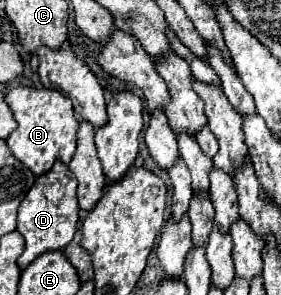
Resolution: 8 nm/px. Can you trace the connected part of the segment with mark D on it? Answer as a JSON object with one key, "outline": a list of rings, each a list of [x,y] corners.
{"outline":[[[56,162],[52,170],[38,176],[34,186],[28,190],[26,198],[18,208],[18,232],[26,240],[26,248],[18,258],[18,266],[24,270],[38,254],[50,250],[62,250],[72,242],[78,228],[78,200],[76,200],[76,178],[70,174],[68,166]]]}

